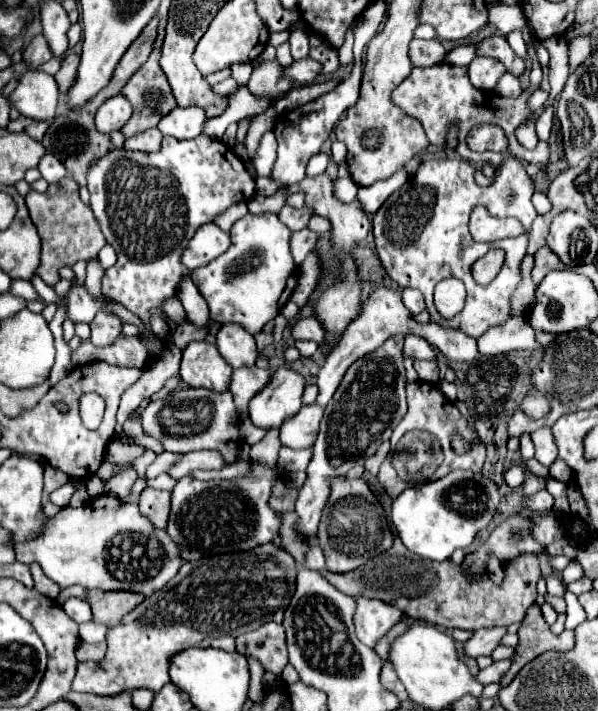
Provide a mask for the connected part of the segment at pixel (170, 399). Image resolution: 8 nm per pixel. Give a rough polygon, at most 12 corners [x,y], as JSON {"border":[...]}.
{"border":[[181,388],[143,410],[169,452],[219,450],[237,460],[229,390]]}

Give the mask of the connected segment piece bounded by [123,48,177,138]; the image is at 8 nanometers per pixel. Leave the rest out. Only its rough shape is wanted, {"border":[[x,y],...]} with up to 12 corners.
{"border":[[159,48],[131,76],[125,138],[155,128],[177,106]]}

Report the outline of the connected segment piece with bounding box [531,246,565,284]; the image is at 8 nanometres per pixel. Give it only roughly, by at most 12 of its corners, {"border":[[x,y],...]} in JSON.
{"border":[[551,248],[535,252],[533,282],[539,284],[551,270],[565,264]]}

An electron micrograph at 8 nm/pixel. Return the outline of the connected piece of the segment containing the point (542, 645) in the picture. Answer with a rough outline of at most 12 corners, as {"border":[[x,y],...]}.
{"border":[[535,602],[519,626],[519,644],[501,684],[547,650],[575,646],[571,632],[553,634]]}

